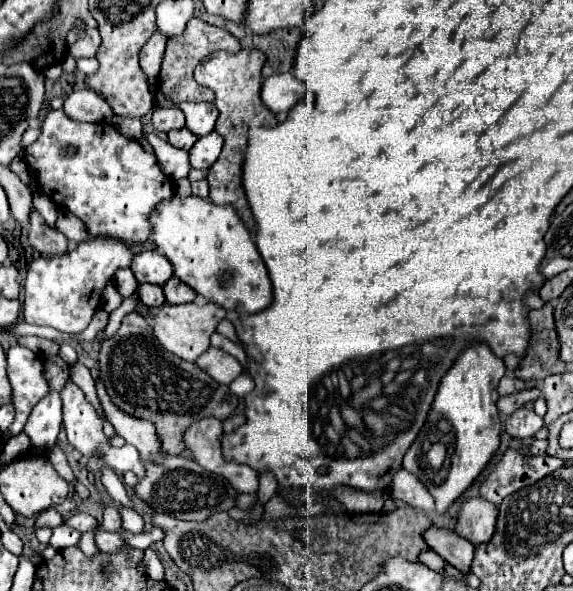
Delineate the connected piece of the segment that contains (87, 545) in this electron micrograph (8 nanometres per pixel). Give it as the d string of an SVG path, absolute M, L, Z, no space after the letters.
M85 532L85 534L81 534L81 538L79 538L79 542L77 542L77 548L85 554L85 556L95 556L99 550L95 548L95 542L93 542L93 536L89 534L89 532Z

